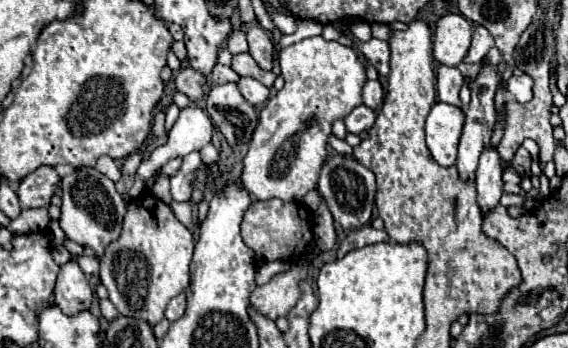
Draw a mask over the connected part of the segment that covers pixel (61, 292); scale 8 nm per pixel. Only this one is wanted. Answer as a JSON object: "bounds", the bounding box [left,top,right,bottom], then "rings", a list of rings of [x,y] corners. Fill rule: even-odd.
{"bounds":[54,261,94,315],"rings":[[[74,261],[64,263],[54,287],[54,301],[62,313],[78,315],[78,311],[90,311],[92,299],[94,293],[82,269]]]}

